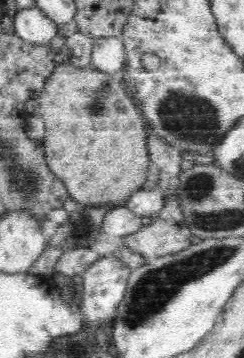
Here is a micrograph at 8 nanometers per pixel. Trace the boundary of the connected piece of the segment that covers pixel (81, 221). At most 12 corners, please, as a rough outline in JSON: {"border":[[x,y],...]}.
{"border":[[113,207],[69,213],[48,245],[71,250],[92,246],[104,214]]}

